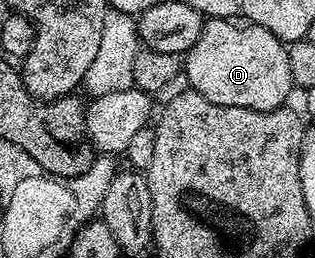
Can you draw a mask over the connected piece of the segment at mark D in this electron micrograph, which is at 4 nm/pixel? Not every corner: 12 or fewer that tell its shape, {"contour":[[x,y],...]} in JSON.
{"contour":[[207,18],[186,85],[257,112],[288,105],[287,46],[273,32]]}

